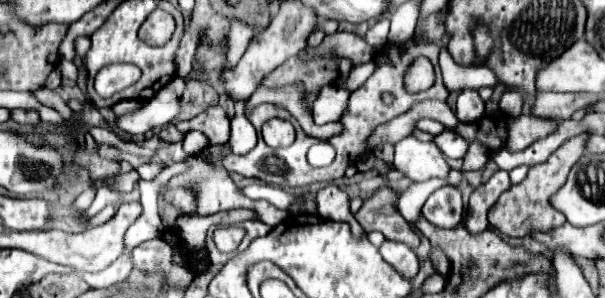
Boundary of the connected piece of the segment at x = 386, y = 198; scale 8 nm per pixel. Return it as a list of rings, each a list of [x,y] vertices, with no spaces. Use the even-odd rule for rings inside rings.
[[[382,186],[370,198],[364,200],[362,208],[356,212],[356,220],[362,224],[366,232],[382,232],[386,240],[396,240],[402,244],[410,244],[410,248],[418,248],[420,236],[416,230],[402,218],[396,208],[398,194]]]

